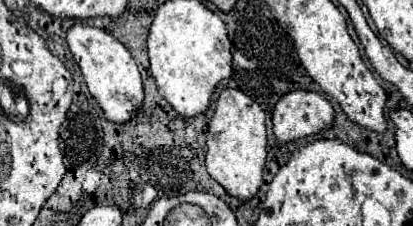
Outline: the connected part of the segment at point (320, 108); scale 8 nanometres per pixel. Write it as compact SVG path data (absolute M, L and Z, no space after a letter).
M294 89L282 95L272 111L274 135L280 143L308 137L324 127L330 127L334 107L316 91Z

